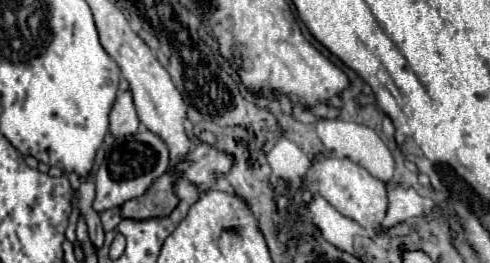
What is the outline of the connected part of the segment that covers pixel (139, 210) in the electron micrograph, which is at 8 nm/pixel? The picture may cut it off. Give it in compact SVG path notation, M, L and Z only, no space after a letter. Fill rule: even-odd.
M165 172L165 176L153 182L153 186L149 188L149 192L145 192L145 196L127 200L121 210L123 218L141 220L141 218L153 218L153 216L167 216L177 206L173 180L175 180L175 174Z

